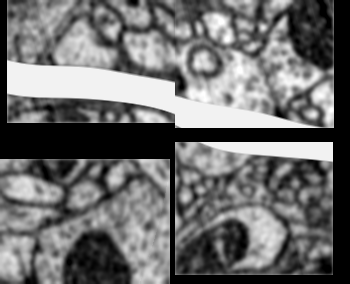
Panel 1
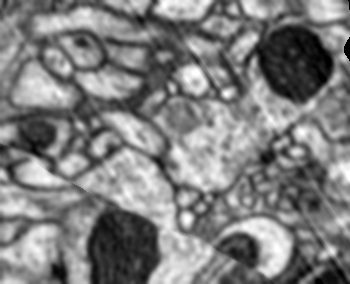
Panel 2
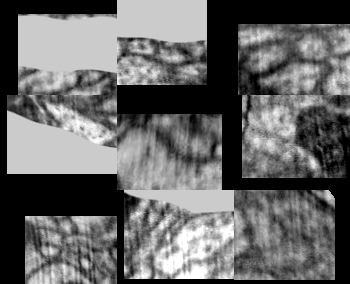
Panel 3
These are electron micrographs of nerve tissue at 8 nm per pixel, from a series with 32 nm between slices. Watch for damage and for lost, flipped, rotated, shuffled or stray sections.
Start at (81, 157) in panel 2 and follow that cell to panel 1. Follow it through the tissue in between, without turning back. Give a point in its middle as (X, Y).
(84, 194)

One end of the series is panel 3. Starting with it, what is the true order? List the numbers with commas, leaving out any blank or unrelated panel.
3, 2, 1

